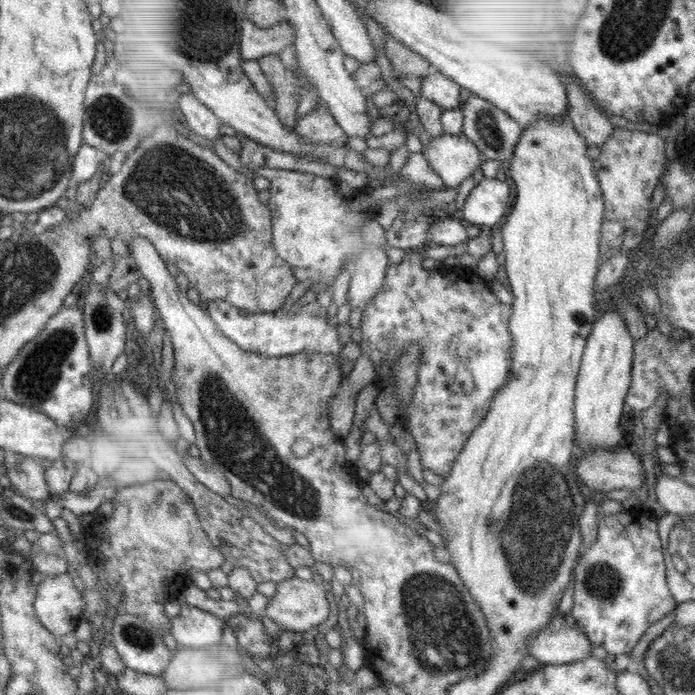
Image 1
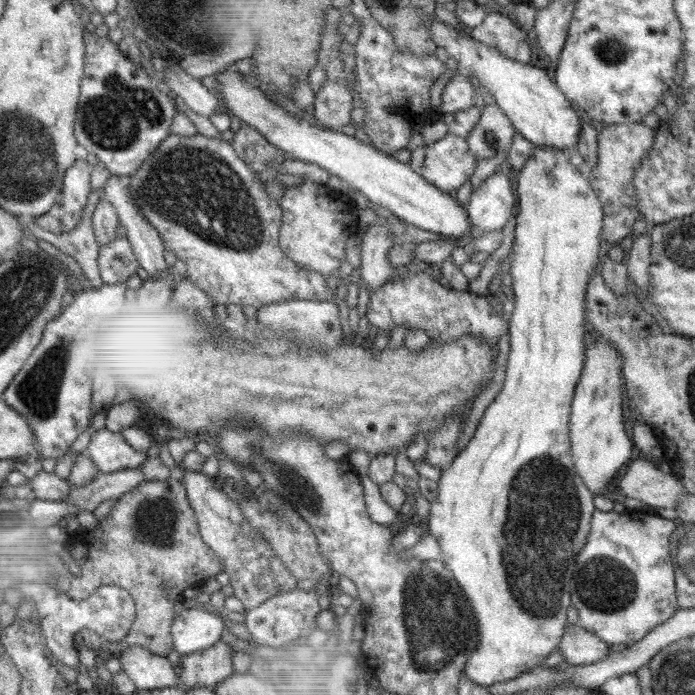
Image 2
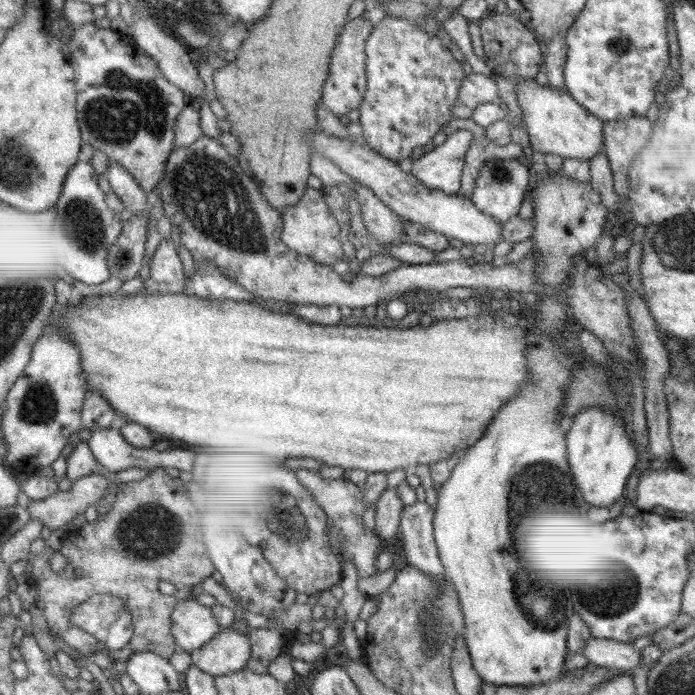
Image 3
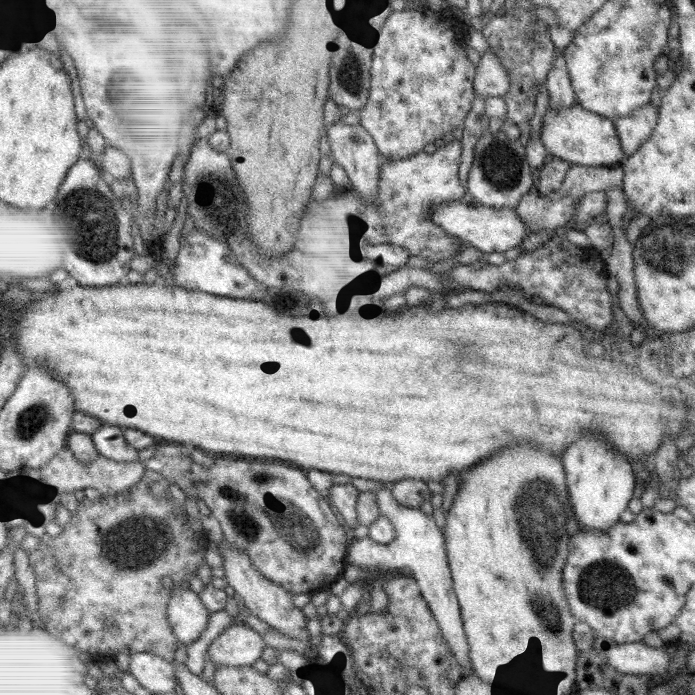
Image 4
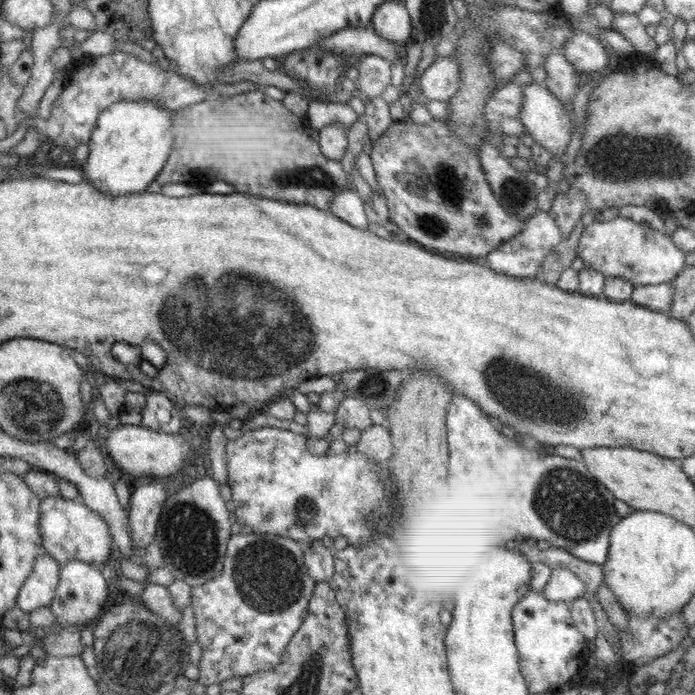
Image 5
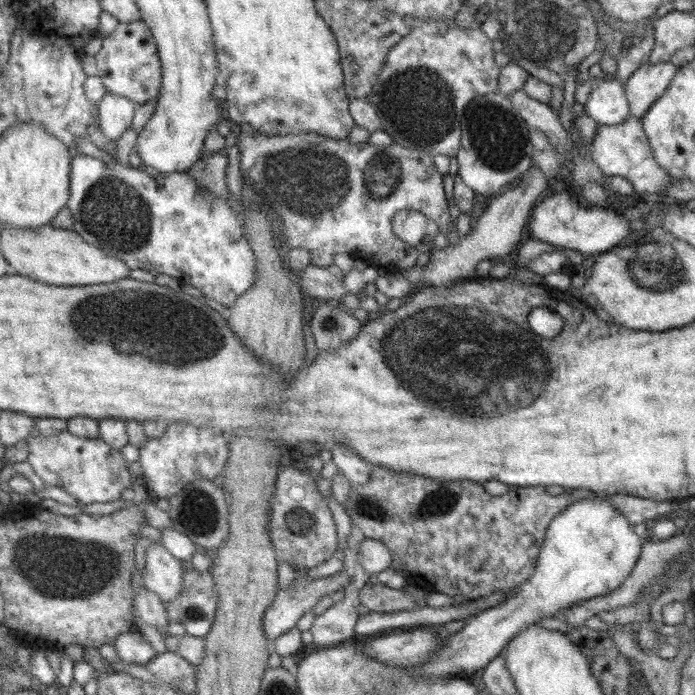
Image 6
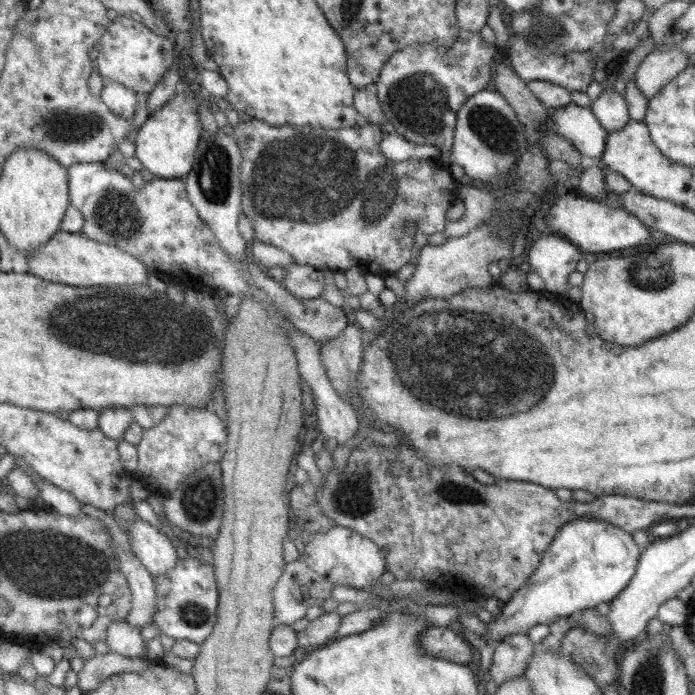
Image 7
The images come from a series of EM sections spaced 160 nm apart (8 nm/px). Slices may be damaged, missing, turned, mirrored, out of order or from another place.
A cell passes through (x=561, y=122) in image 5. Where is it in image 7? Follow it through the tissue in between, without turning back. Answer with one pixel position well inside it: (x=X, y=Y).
(x=154, y=550)

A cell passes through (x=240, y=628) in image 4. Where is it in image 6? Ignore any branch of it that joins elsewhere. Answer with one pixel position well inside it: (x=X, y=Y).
(x=282, y=615)

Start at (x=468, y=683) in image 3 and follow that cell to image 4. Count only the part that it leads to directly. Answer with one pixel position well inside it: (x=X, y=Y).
(x=419, y=546)

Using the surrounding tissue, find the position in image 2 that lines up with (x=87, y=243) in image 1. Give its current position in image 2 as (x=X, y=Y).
(x=87, y=249)

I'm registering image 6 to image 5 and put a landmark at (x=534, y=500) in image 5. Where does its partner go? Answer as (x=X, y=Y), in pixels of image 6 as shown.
(x=146, y=216)

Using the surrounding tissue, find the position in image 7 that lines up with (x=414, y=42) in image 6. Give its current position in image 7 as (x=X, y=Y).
(x=414, y=42)

